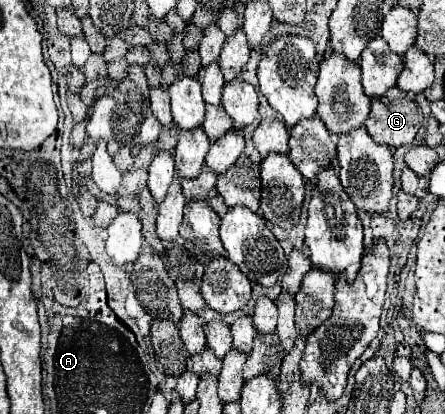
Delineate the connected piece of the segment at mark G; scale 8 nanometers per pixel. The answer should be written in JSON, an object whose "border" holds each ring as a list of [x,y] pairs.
{"border":[[[392,87],[382,99],[372,99],[366,129],[378,143],[400,147],[412,143],[422,127],[422,111],[410,93]]]}

